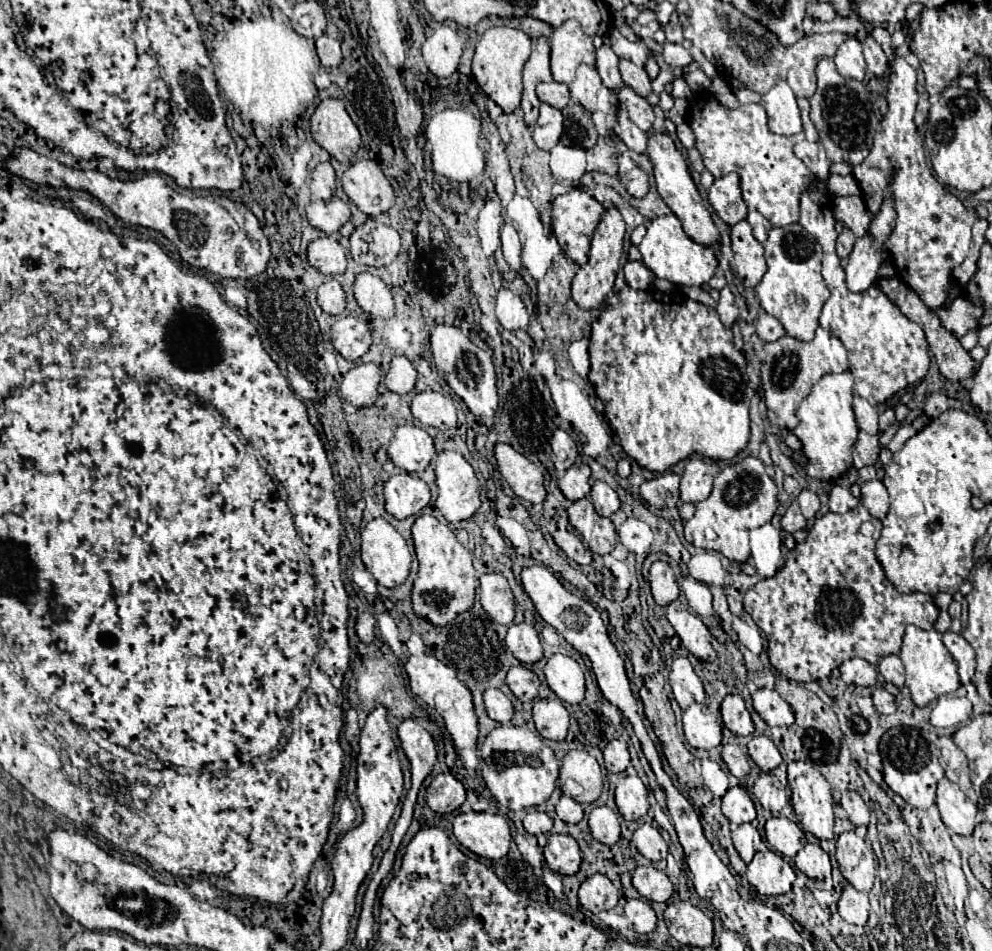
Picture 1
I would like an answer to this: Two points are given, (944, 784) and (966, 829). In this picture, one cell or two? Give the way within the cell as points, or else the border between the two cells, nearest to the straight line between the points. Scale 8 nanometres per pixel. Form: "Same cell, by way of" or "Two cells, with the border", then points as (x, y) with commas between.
Same cell, by way of (949, 807)

